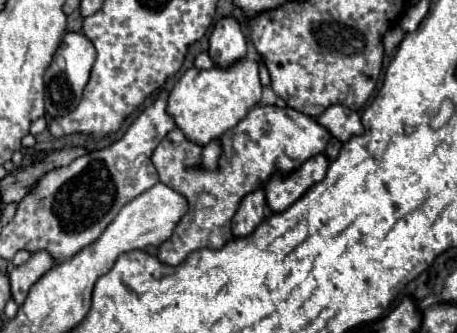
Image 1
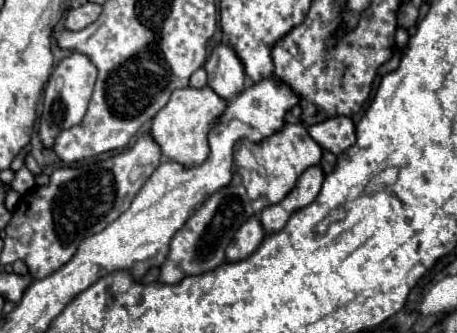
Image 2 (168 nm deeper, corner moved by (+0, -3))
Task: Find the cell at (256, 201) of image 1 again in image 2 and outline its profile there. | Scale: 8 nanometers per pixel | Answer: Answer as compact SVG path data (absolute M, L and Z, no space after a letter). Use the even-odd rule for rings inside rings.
M251 217L247 223L239 227L233 241L227 247L227 261L243 261L245 257L253 255L257 245L263 241L263 227L257 217Z

